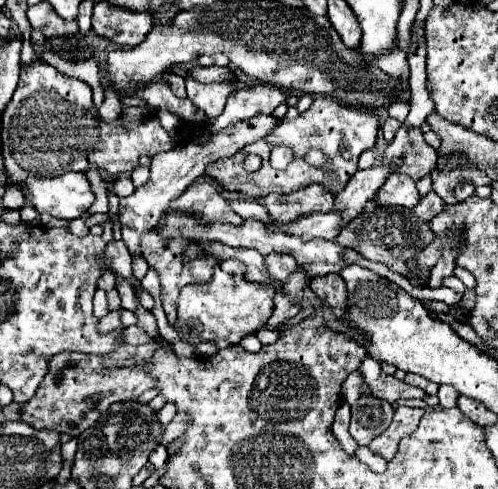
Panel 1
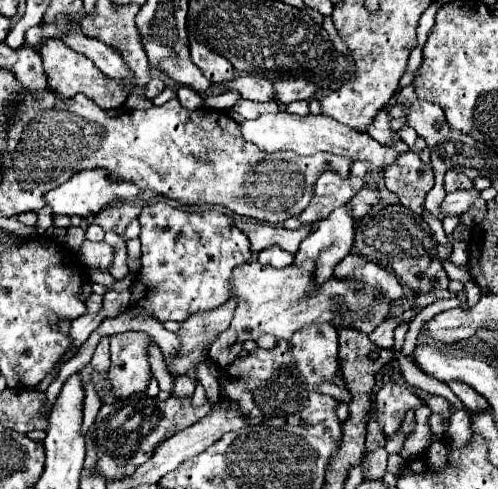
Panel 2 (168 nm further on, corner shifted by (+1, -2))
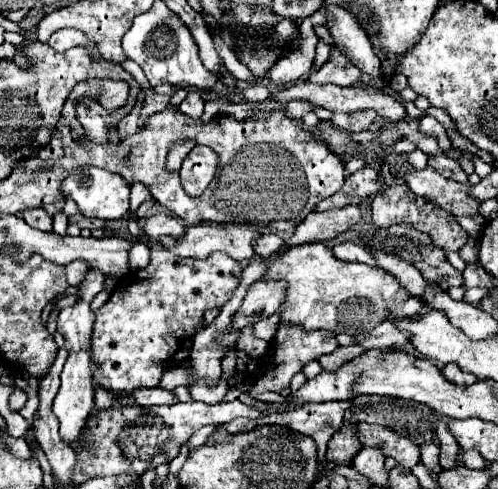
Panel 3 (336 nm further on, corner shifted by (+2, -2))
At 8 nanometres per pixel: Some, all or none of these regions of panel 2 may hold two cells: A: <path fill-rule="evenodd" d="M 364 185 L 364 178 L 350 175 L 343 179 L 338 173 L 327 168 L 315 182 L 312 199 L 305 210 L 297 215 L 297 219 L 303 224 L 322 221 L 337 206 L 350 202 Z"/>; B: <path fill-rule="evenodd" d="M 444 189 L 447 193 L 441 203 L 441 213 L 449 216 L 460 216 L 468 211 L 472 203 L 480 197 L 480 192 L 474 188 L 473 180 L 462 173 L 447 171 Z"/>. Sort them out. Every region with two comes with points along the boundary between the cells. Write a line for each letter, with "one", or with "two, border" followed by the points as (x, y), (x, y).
A: one
B: two, border (474, 188), (452, 190), (447, 193)

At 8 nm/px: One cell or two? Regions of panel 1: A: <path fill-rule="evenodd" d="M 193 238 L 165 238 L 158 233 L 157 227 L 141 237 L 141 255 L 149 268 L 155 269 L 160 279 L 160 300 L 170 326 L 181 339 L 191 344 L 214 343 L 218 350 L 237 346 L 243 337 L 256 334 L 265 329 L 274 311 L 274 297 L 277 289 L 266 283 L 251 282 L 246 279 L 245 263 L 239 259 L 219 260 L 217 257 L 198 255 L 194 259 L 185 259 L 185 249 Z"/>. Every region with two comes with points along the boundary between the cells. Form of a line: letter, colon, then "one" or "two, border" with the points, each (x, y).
A: two, border (221, 260), (208, 282), (187, 285), (180, 292), (176, 298), (173, 326)

